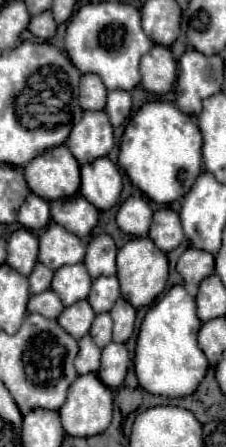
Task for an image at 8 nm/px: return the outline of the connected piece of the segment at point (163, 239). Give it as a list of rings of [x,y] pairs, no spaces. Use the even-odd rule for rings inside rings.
[[[162,208],[162,210],[154,212],[150,238],[162,252],[174,250],[184,240],[180,216],[170,208]]]

